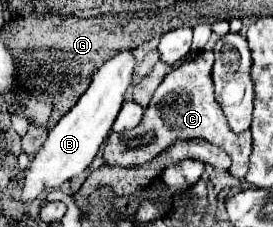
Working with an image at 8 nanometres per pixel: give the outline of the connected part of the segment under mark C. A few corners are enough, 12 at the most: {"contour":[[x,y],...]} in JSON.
{"contour":[[214,54],[172,68],[142,122],[110,134],[104,162],[140,166],[176,140],[206,140],[246,176],[250,130],[214,102]]}

